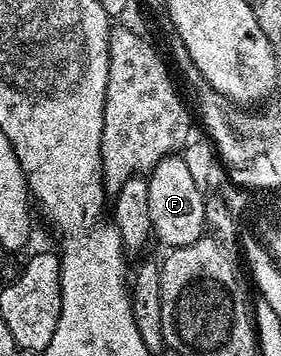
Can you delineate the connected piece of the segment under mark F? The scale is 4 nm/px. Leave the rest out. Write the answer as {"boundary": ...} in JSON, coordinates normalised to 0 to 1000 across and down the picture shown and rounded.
{"boundary":[[[641,433],[598,435],[580,452],[555,458],[527,494],[530,596],[537,598],[541,657],[591,683],[591,697],[680,688],[698,671],[733,657],[726,621],[726,570],[733,551],[694,520],[665,455]]]}

